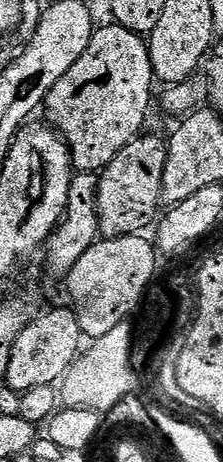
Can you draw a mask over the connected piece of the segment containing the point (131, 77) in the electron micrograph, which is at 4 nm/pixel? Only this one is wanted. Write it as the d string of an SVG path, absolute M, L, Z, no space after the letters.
M117 24L99 25L95 29L84 56L56 80L52 92L46 97L44 111L51 118L53 129L66 139L70 147L70 156L75 167L82 172L101 172L107 164L128 145L143 133L142 125L150 114L150 93L156 87L154 69L150 59L150 47L143 35L134 34L128 28Z

